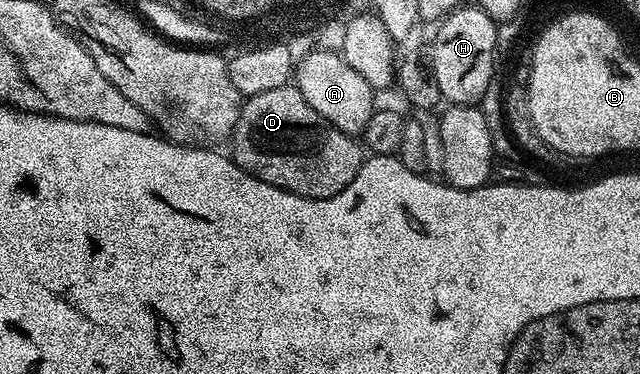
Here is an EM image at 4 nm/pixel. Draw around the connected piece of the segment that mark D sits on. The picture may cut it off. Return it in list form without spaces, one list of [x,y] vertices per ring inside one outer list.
[[[297,86],[264,90],[243,103],[232,133],[232,159],[248,174],[309,200],[331,200],[356,178],[364,148],[355,137],[336,130],[300,94]]]

